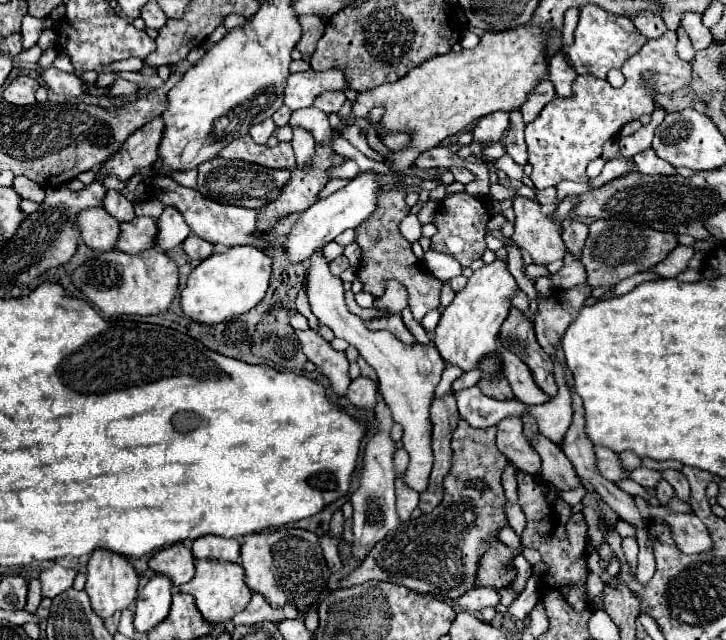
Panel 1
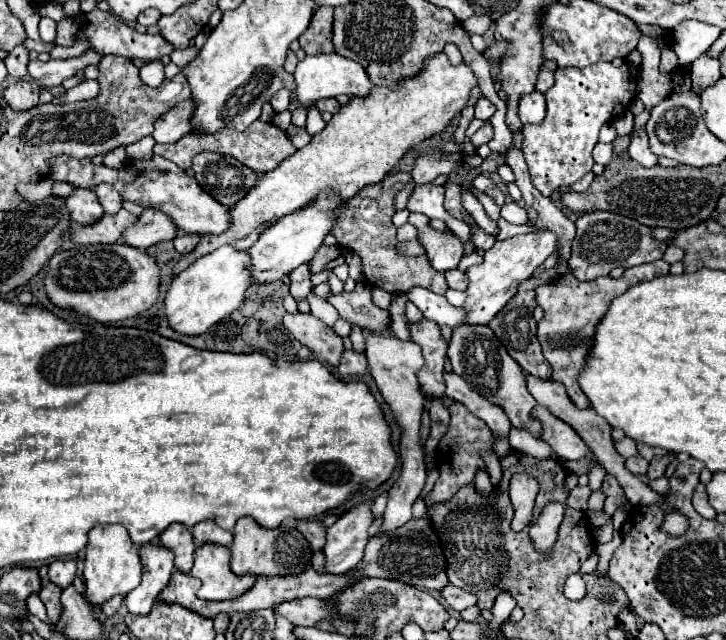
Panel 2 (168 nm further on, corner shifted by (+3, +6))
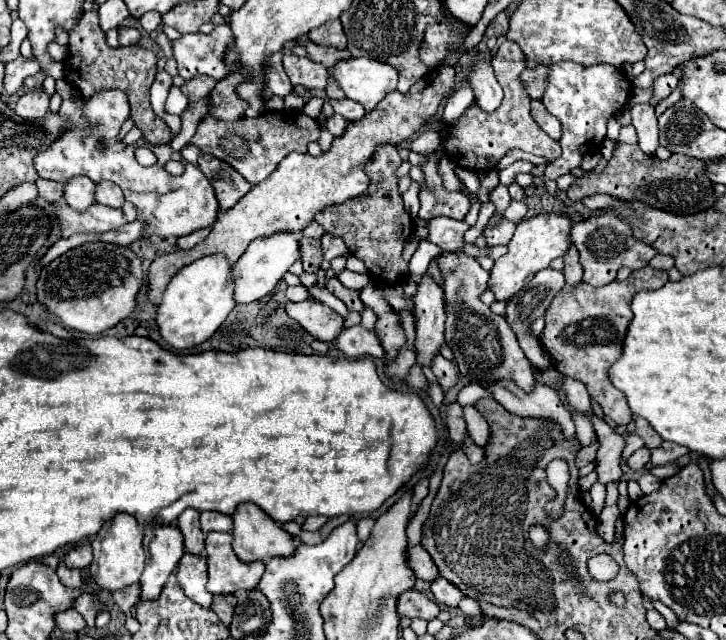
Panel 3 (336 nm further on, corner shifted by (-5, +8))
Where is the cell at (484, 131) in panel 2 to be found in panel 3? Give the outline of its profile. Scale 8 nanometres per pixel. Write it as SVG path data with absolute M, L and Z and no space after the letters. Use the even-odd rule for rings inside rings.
M506 40L496 54L492 56L492 66L496 72L496 78L504 90L504 100L494 112L484 112L478 104L468 106L468 110L458 118L456 124L450 126L450 134L442 140L442 150L446 158L456 162L462 168L468 170L492 170L498 166L498 162L504 158L504 154L512 148L520 148L524 152L544 156L548 160L556 160L560 156L560 144L552 140L532 118L530 118L530 98L524 94L524 86L520 84L520 72L526 68L524 54L516 46L516 42Z

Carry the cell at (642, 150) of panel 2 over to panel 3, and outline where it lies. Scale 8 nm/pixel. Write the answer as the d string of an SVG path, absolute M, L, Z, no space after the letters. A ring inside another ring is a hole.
M636 104L632 106L632 124L638 132L638 146L644 154L652 154L658 148L658 124L654 116L654 106Z

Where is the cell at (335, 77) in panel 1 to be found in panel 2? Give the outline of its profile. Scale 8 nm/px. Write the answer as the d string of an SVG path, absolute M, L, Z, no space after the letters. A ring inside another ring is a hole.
M320 54L320 56L306 56L302 62L298 62L296 72L294 72L294 82L296 88L292 90L292 102L290 102L290 110L294 112L296 108L308 108L310 104L314 104L314 100L318 98L332 98L332 96L366 96L372 90L372 84L364 72L364 68L354 62L348 60L340 54Z

